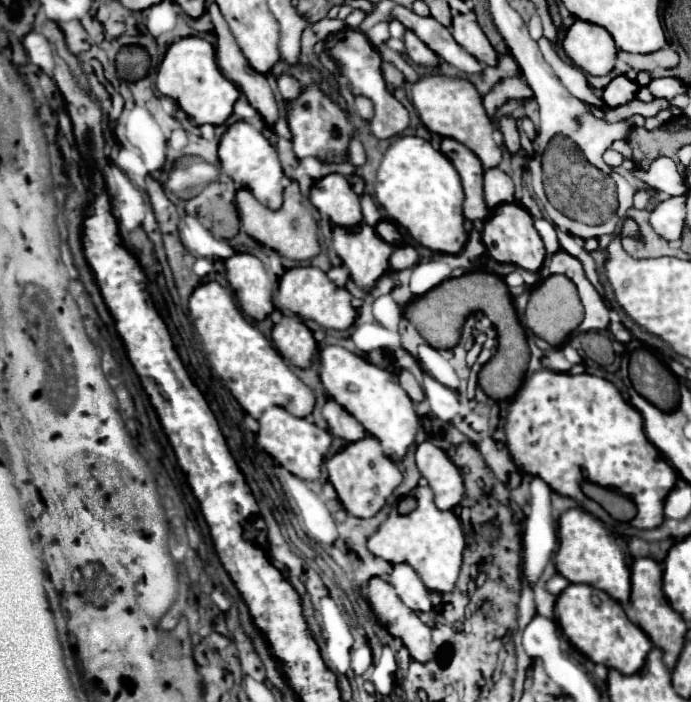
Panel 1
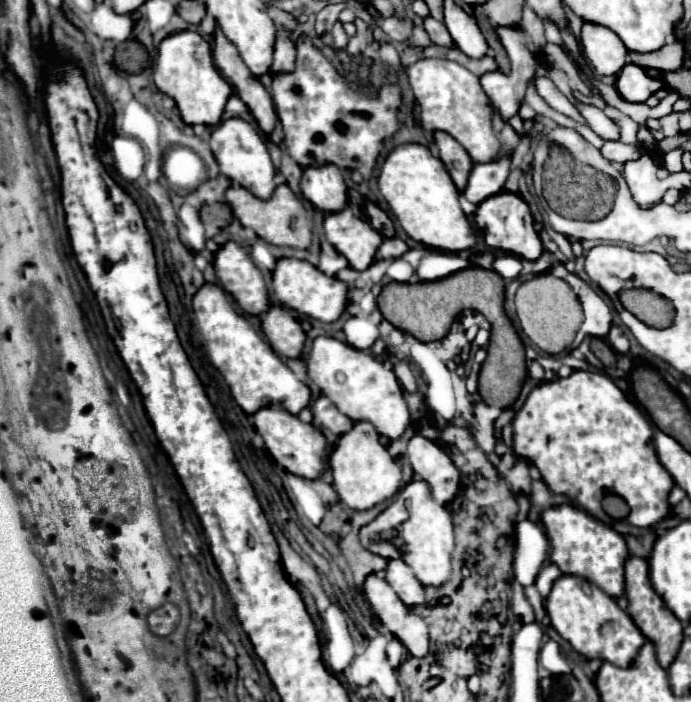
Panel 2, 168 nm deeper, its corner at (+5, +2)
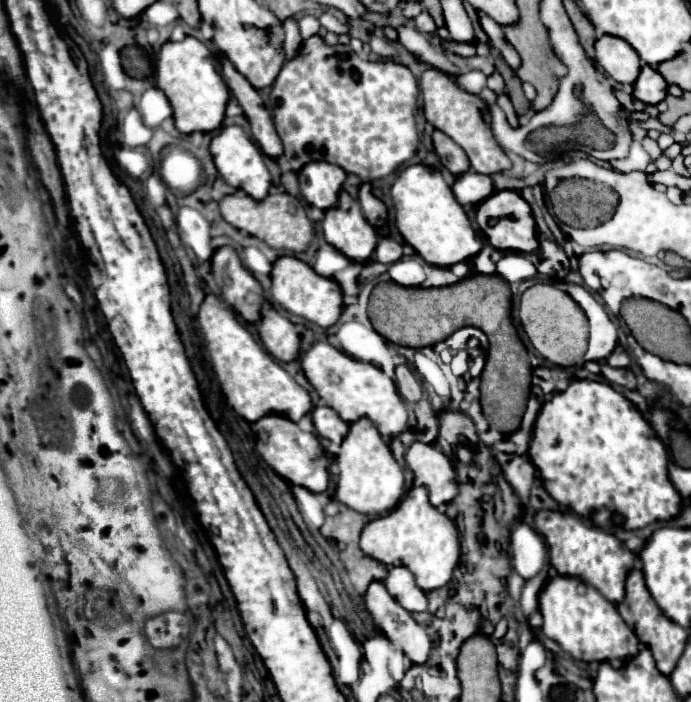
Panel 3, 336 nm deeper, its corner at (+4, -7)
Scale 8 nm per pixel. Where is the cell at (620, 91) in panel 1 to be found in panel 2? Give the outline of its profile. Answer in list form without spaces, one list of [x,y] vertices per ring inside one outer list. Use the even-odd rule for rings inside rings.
[[[628,63],[616,81],[616,89],[618,93],[626,99],[626,101],[634,101],[634,103],[644,103],[650,95],[654,95],[658,89],[662,89],[662,81],[650,77],[648,73],[644,73],[642,67]]]

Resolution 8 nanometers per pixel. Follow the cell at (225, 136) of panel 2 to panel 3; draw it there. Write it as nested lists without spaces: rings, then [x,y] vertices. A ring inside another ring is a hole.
[[[227,126],[221,128],[217,136],[211,140],[211,156],[215,160],[215,166],[221,174],[221,178],[233,186],[245,190],[253,200],[263,200],[269,194],[271,188],[271,174],[263,162],[263,154],[257,148],[257,144],[239,128],[239,126]]]

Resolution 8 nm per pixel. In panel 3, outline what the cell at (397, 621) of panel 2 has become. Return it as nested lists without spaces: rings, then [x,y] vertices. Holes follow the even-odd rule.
[[[371,582],[365,594],[365,607],[375,624],[385,632],[385,636],[399,646],[411,662],[425,664],[431,650],[431,638],[425,628],[417,624],[411,614],[397,604],[397,600],[387,592],[383,582]]]

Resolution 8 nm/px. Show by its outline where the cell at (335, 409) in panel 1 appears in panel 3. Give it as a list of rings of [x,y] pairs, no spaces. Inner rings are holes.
[[[315,408],[311,412],[311,418],[313,418],[317,434],[335,442],[335,444],[341,444],[343,438],[347,436],[347,432],[349,432],[349,424],[343,422],[337,416],[337,412],[331,410],[331,408]]]

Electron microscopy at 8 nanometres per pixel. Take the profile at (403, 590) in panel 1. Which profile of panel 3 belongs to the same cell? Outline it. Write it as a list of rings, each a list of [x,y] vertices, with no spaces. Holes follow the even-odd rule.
[[[399,566],[389,570],[389,576],[383,580],[389,594],[409,612],[425,612],[427,610],[427,596],[421,588],[417,588],[413,574]]]

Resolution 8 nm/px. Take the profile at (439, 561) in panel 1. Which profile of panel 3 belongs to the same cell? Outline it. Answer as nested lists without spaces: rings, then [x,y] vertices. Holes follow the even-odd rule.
[[[411,488],[395,512],[375,518],[361,532],[361,550],[387,566],[405,566],[413,572],[417,586],[425,592],[443,588],[459,562],[459,538],[455,524],[429,504],[425,488]]]

